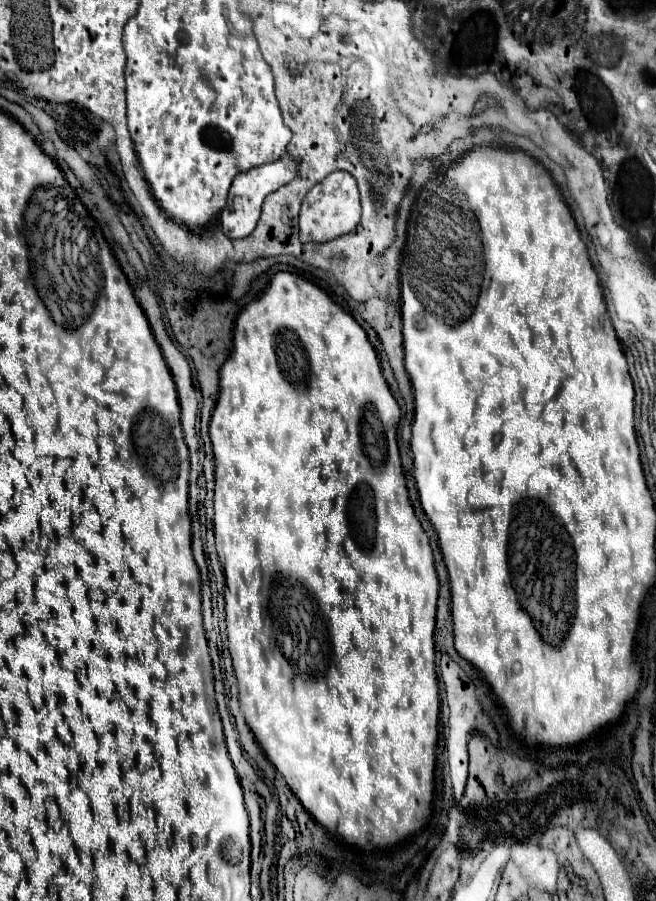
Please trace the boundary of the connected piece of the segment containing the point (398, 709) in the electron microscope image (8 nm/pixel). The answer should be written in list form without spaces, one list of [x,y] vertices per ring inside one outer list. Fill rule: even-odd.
[[[281,271],[272,278],[272,284],[262,296],[240,310],[234,324],[232,354],[220,370],[220,396],[210,420],[216,482],[214,534],[226,578],[226,632],[238,680],[240,710],[270,762],[280,770],[288,786],[296,790],[296,796],[316,822],[350,844],[380,848],[418,832],[430,814],[440,720],[438,678],[434,670],[438,578],[430,540],[408,500],[396,442],[398,422],[400,408],[390,394],[378,352],[370,344],[364,328],[318,286],[297,278],[295,273]]]

